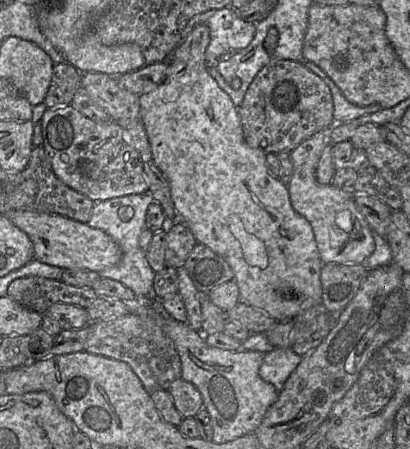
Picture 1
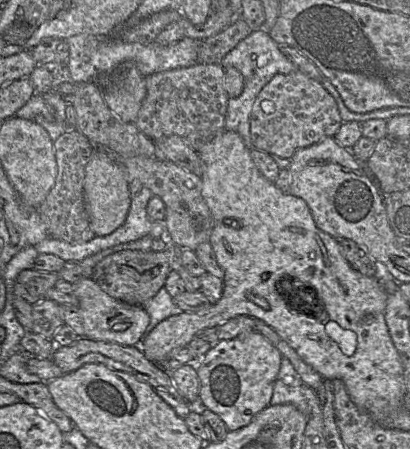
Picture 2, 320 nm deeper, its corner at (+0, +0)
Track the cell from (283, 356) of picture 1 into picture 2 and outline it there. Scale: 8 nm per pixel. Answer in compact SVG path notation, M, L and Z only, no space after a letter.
M282 356L270 404L291 404L304 413L308 419L308 403L303 395L303 385L302 379L291 362Z

